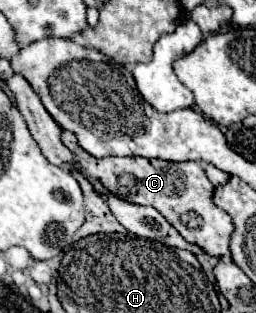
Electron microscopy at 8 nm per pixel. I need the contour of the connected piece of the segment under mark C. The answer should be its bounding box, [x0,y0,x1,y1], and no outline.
[62,132,234,258]

